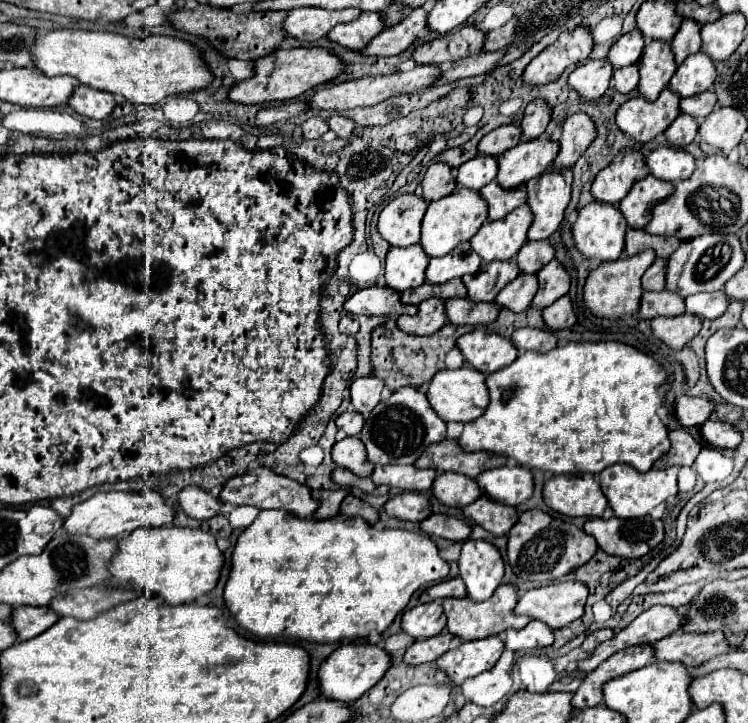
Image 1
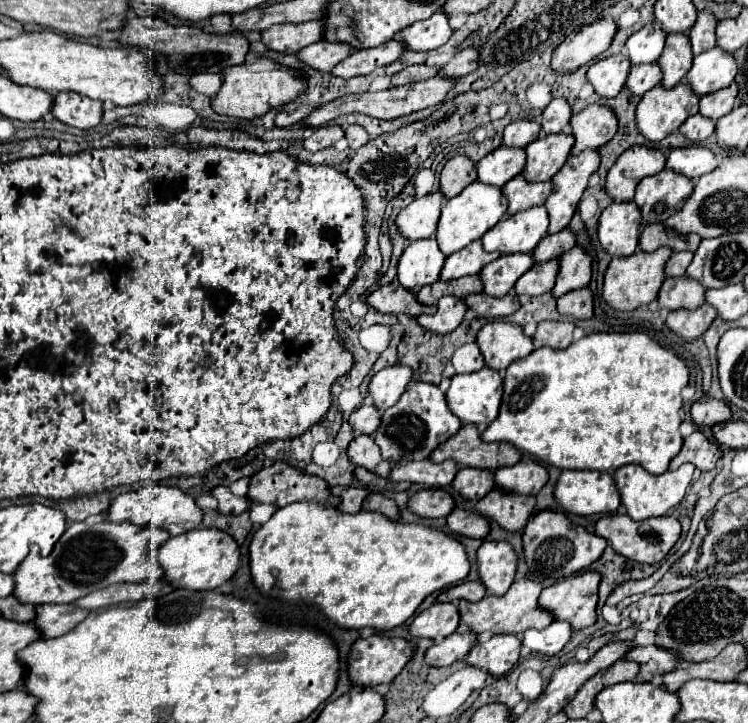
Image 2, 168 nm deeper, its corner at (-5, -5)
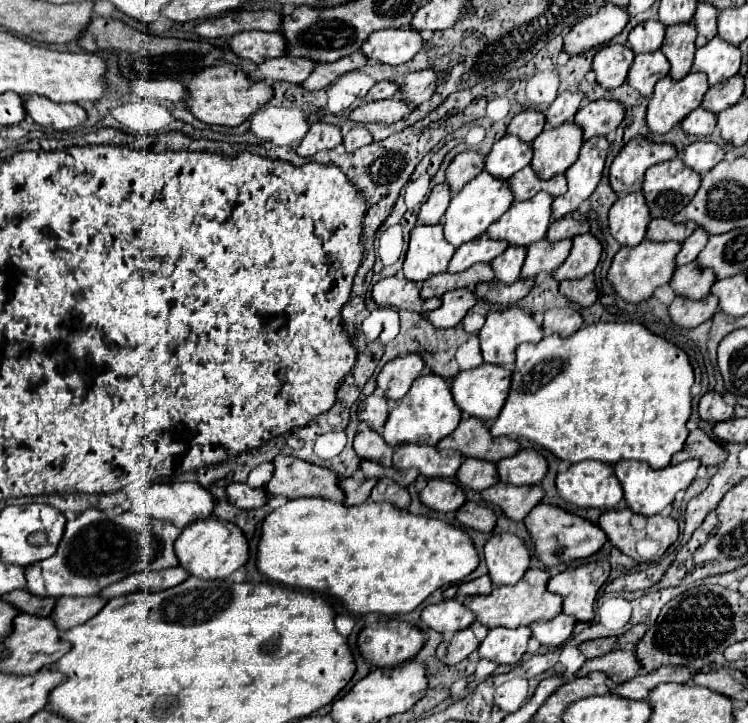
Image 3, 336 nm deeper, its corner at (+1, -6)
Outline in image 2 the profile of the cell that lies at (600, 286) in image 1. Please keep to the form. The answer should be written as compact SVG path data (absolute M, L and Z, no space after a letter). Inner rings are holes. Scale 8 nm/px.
M661 247L653 253L637 251L631 257L613 257L613 261L609 263L609 267L605 271L605 281L603 281L605 303L617 311L633 311L637 307L649 305L657 297L661 283L665 281L663 267L665 267L667 259L671 257L671 253L673 251L669 251L667 247Z

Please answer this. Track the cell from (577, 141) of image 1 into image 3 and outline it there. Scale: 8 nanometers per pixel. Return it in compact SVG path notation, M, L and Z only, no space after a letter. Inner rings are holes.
M595 100L585 104L577 114L575 122L583 128L583 140L589 140L593 136L607 136L613 132L625 116L623 104L617 100Z

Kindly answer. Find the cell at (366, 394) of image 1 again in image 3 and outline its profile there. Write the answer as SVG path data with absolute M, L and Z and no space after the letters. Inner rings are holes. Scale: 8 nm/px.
M417 354L399 356L383 366L383 370L377 376L377 388L391 402L395 402L409 392L413 380L423 372L423 368L425 368L425 362L421 356Z

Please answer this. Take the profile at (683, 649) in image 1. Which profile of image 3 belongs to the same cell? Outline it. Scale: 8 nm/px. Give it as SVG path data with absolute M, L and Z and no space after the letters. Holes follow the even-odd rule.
M615 650L605 656L585 660L575 676L587 676L589 672L603 672L615 684L623 684L625 680L631 680L631 676L639 674L639 664L635 664L633 650Z

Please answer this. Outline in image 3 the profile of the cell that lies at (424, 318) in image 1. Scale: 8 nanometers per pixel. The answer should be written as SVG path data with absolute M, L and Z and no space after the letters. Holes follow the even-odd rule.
M465 286L465 288L449 290L443 294L443 306L429 312L429 320L437 328L457 326L475 304L477 304L477 296L475 296L473 288Z

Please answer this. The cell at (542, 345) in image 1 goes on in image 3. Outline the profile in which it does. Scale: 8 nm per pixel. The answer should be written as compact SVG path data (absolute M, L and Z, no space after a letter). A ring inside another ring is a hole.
M551 308L543 316L543 328L551 328L557 334L573 334L581 328L583 318L573 308Z

